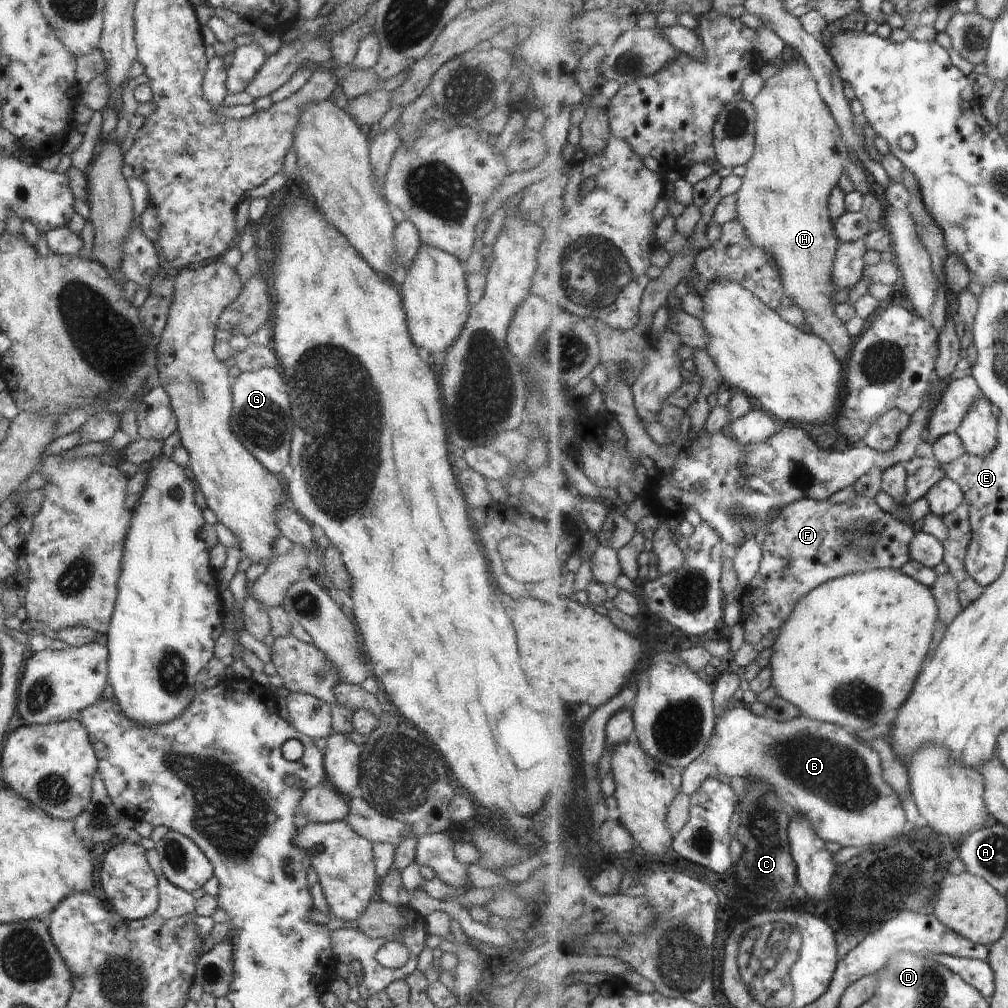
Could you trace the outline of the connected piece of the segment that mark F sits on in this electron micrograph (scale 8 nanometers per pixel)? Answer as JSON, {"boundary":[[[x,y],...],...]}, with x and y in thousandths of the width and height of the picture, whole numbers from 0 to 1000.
{"boundary":[[[855,490],[831,499],[823,494],[799,494],[777,504],[761,530],[756,563],[733,596],[733,618],[738,623],[740,638],[747,639],[753,647],[758,647],[760,643],[766,644],[790,600],[801,592],[802,588],[820,577],[869,564],[894,565],[905,556],[904,540],[909,531],[909,524],[903,516],[894,517],[889,510],[877,506],[877,502],[869,498],[869,494]]]}

